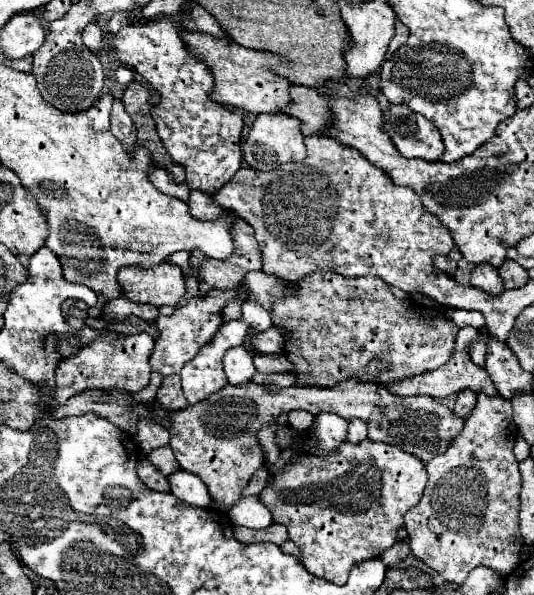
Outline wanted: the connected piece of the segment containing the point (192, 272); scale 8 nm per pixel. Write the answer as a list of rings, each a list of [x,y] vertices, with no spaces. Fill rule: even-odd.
[[[236,219],[232,225],[232,239],[234,239],[234,253],[232,257],[218,261],[218,259],[210,259],[200,251],[190,251],[190,265],[188,269],[184,269],[184,279],[186,279],[186,295],[180,299],[178,307],[186,305],[188,299],[192,297],[206,297],[210,291],[214,289],[238,289],[238,285],[244,281],[246,273],[250,271],[260,271],[262,269],[262,257],[260,257],[260,247],[254,239],[254,229],[242,221]]]

